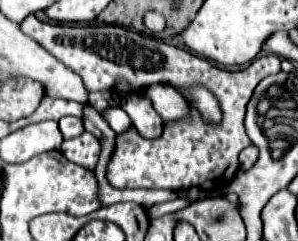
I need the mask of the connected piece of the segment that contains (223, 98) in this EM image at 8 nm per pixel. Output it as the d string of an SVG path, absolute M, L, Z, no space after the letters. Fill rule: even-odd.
M28 16L28 20L24 20L24 24L20 24L20 28L24 32L28 32L28 36L32 36L42 48L46 48L52 56L64 62L68 68L72 68L82 80L84 86L92 92L92 90L104 90L114 86L116 78L124 78L128 80L134 90L142 88L142 86L150 86L150 84L170 84L174 86L178 92L188 90L190 84L202 84L206 86L220 102L220 108L224 112L224 120L222 124L206 124L202 120L202 116L190 108L190 116L182 122L172 122L164 126L164 132L160 138L156 140L146 140L142 138L136 128L130 128L124 134L118 134L116 138L116 150L112 154L112 160L108 164L108 181L112 186L118 189L124 188L164 188L171 190L182 190L189 188L222 188L226 186L226 182L230 182L238 170L238 154L250 146L250 138L244 130L244 114L246 114L246 104L256 88L256 84L268 76L268 74L276 74L280 72L280 58L274 54L268 56L260 56L256 58L248 68L244 70L222 70L212 66L208 60L198 58L182 48L164 44L160 40L136 34L132 30L120 28L120 26L56 26L56 24L46 24L40 22L36 16Z

